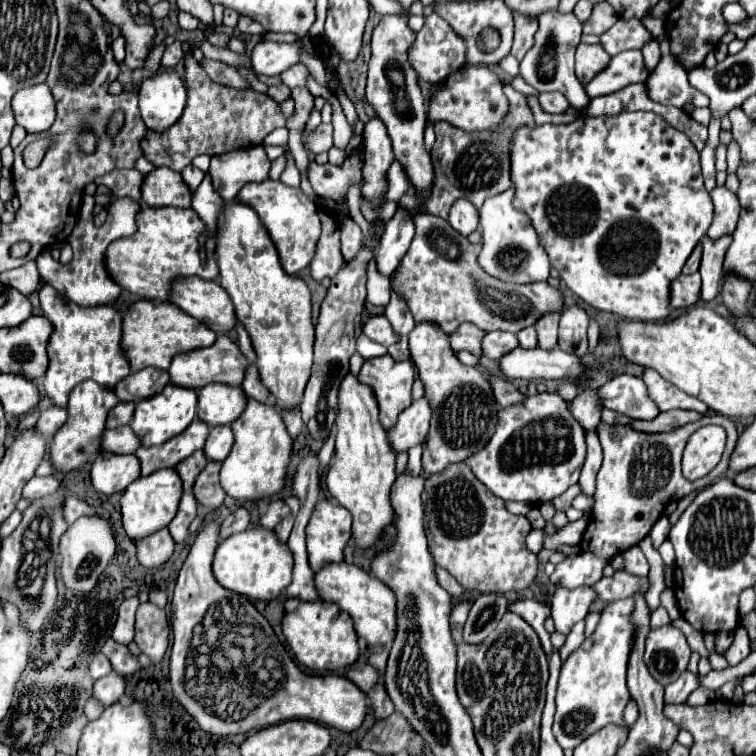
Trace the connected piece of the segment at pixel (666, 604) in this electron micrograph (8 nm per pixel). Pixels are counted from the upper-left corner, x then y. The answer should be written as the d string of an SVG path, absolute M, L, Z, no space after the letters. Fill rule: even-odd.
M673 588L663 590L663 594L661 594L661 606L669 612L671 620L681 618L681 614L679 614L679 606L677 606L677 600L675 600L675 594L673 594Z

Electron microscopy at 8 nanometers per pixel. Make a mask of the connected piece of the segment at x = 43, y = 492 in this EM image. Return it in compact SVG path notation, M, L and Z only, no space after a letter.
M33 476L33 478L25 484L21 496L27 498L27 500L35 500L35 498L53 494L57 488L59 488L59 480L57 480L57 478L53 478L53 476L47 476L47 478Z

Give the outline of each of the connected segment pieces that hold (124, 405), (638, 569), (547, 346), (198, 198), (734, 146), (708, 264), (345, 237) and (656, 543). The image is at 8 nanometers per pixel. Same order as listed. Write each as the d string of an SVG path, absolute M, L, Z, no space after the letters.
M119 402L107 416L107 428L119 428L131 422L131 414L135 410L133 402Z
M638 545L632 546L623 553L625 556L625 572L631 572L636 576L646 577L649 572L649 564Z
M551 312L551 314L543 314L543 318L539 318L539 322L535 324L539 346L543 350L551 350L557 346L559 318L561 318L561 312Z
M207 172L207 176L203 178L203 182L201 182L201 186L195 190L195 196L193 196L195 200L193 200L193 204L191 204L191 208L195 208L195 212L199 212L199 218L203 218L203 222L209 226L207 228L207 232L211 234L211 236L215 236L215 232L217 232L217 220L219 220L219 216L221 216L221 210L219 208L223 208L223 202L219 200L221 196L213 190L213 182L211 182L211 176L209 176L209 172Z
M731 140L731 142L729 142L729 146L727 146L727 164L729 164L727 172L735 172L735 170L737 170L737 166L739 166L739 162L741 162L739 144L737 144L735 140Z
M731 234L723 236L715 242L711 238L703 236L703 260L701 260L701 276L703 276L703 288L701 288L701 300L713 300L719 294L719 280L723 278L723 260L725 252L731 244Z
M345 218L341 222L341 252L347 260L355 258L355 254L361 250L363 246L363 234L361 234L361 228L355 220L351 218Z
M662 514L661 518L654 524L649 532L653 547L657 550L659 546L668 538L671 530L669 517Z

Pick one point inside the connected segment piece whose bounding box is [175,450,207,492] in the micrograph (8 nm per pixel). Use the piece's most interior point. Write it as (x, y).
(189, 469)

